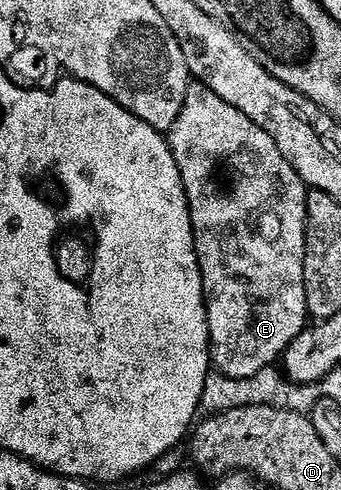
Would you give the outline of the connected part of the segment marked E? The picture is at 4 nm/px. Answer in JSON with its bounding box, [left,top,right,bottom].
[167,83,310,379]

